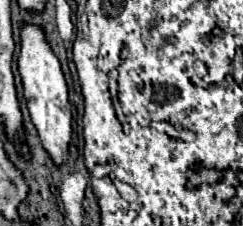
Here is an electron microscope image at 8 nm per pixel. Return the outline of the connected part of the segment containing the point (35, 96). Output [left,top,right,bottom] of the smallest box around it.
[18,24,72,164]

